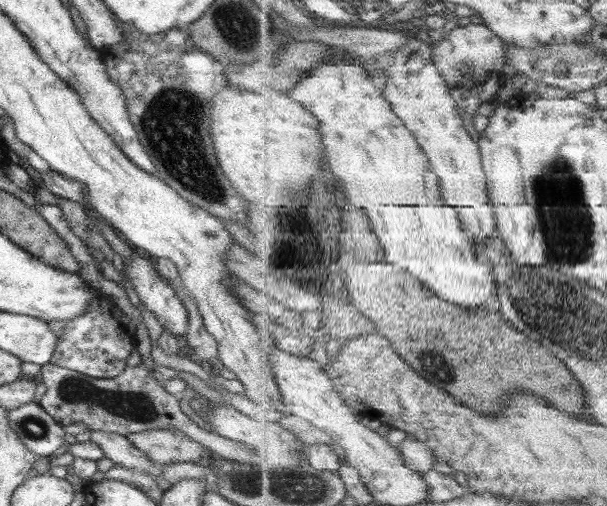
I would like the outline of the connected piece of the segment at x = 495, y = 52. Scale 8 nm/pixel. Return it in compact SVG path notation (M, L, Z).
M483 23L455 27L438 41L433 50L434 64L453 90L452 95L461 111L466 130L478 143L481 142L481 134L474 128L474 116L478 114L478 106L482 102L494 102L494 94L508 79L504 77L504 68L508 65L509 46Z

